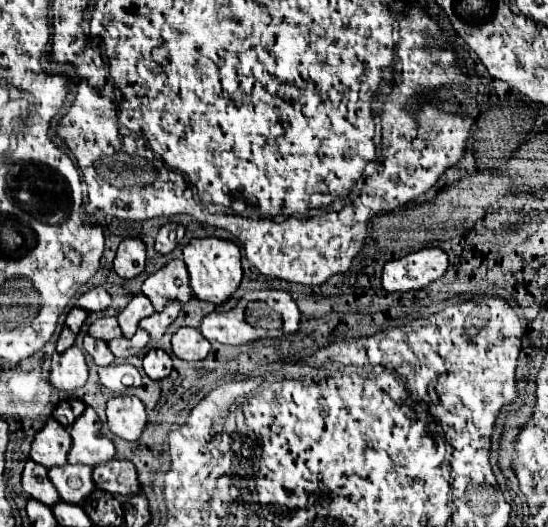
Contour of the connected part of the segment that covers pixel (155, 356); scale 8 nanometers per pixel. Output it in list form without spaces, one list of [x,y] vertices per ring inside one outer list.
[[[157,349],[157,351],[149,351],[149,353],[145,355],[145,359],[143,359],[143,369],[145,369],[145,373],[147,373],[151,379],[159,381],[159,379],[165,379],[167,375],[171,375],[173,363],[171,363],[171,357],[169,357],[165,351]]]

